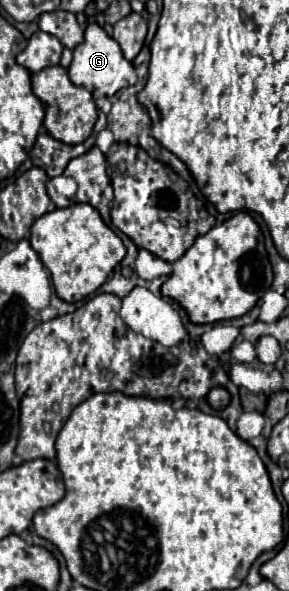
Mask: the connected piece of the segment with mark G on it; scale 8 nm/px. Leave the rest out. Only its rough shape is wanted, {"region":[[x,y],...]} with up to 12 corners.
{"region":[[95,23],[69,77],[95,99],[137,83],[119,45]]}

